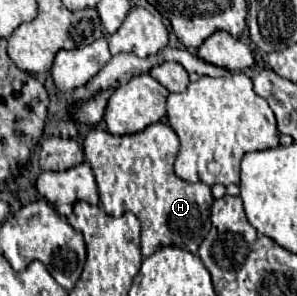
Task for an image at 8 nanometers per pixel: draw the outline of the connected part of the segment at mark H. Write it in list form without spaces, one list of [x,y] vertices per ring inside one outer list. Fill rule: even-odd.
[[[161,121],[133,135],[111,135],[103,129],[91,129],[83,141],[85,161],[93,169],[103,211],[113,217],[131,211],[141,221],[143,257],[149,257],[167,245],[197,253],[203,237],[211,229],[211,189],[201,181],[189,183],[173,173],[177,151],[179,137]]]

